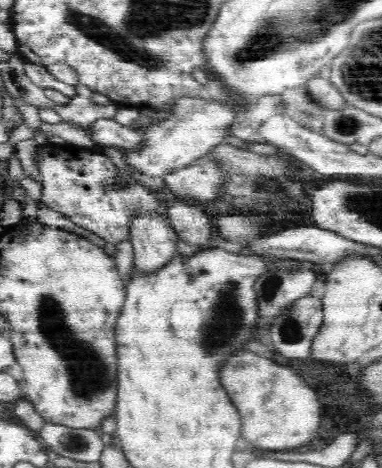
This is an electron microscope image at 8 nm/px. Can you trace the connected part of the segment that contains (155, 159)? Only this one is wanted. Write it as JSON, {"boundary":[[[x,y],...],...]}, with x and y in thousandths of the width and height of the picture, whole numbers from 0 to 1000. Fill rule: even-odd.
{"boundary":[[[487,209],[455,226],[442,252],[403,254],[372,278],[377,318],[364,325],[317,321],[332,331],[330,348],[393,378],[440,376],[476,359],[521,350],[565,312],[586,308],[584,297],[599,286],[592,265],[610,252],[610,241],[579,216],[534,216],[526,209]]]}

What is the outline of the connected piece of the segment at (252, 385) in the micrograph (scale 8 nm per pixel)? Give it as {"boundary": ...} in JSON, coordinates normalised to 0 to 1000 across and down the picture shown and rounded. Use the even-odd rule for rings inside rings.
{"boundary":[[[639,752],[613,756],[581,786],[581,823],[634,889],[634,932],[649,949],[696,962],[775,957],[830,929],[840,917],[843,872],[832,844],[780,803],[764,782],[717,778],[712,769]]]}

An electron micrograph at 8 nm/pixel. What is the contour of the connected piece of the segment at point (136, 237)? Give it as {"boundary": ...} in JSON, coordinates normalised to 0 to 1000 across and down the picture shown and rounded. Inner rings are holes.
{"boundary":[[[361,453],[343,466],[338,513],[348,521],[348,564],[372,579],[408,579],[461,543],[469,509],[448,474],[424,459]]]}

